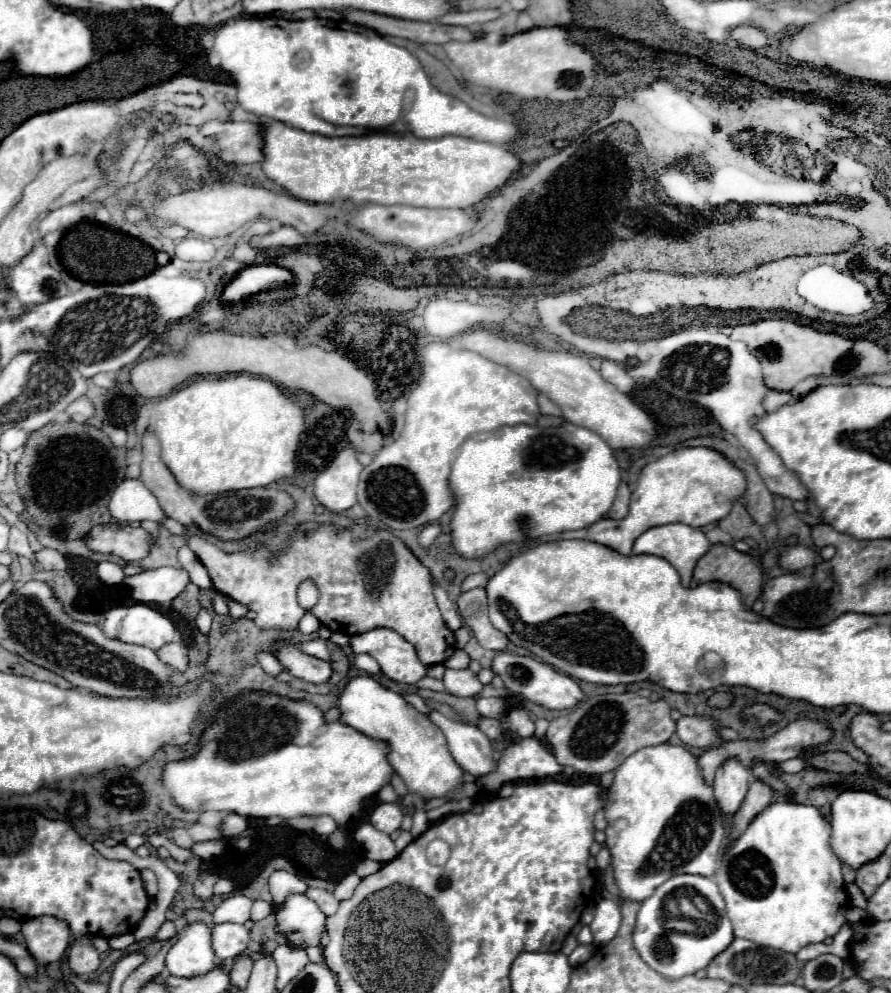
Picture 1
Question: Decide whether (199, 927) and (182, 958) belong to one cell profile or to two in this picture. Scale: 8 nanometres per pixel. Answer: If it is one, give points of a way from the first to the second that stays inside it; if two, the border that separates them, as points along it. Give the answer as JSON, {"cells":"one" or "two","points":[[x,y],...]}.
{"cells":"one","points":[[190,943]]}

